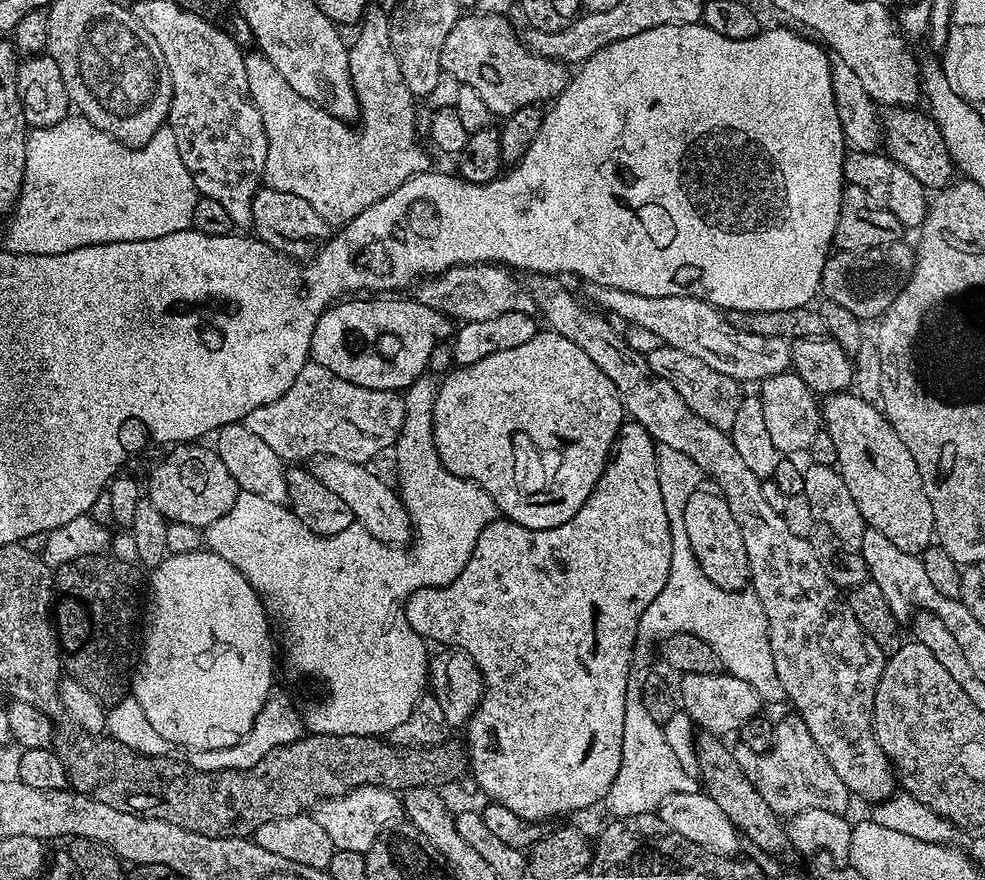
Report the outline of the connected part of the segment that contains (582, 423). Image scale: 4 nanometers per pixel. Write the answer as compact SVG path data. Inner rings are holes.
M540 330L530 342L522 342L522 346L510 346L494 354L486 354L486 358L467 366L453 367L441 380L444 381L439 381L436 400L432 403L432 437L436 452L446 470L450 470L450 474L461 476L463 480L472 480L482 490L486 490L486 494L490 494L490 498L496 504L497 513L516 524L534 530L546 530L570 522L570 518L574 518L574 514L582 510L586 498L590 498L604 465L612 454L612 446L620 434L620 425L626 420L624 404L616 395L614 382L610 382L610 378L606 378L606 374L598 370L596 363L587 356L586 350L574 346L574 342L570 342L570 338L562 334Z

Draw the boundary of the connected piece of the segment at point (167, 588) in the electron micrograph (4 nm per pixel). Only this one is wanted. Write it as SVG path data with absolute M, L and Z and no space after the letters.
M207 550L187 552L186 554L173 552L165 556L164 561L153 571L156 573L156 579L154 603L151 605L150 626L147 627L146 660L143 663L143 668L140 668L142 679L132 678L131 695L136 697L138 706L142 706L150 726L154 726L154 730L158 730L158 734L162 734L162 738L166 738L169 745L181 744L184 750L198 752L234 746L256 727L256 719L262 710L262 706L274 692L274 688L272 688L272 636L268 633L269 613L266 611L265 601L260 593L252 587L251 582L234 565L226 562L226 558Z

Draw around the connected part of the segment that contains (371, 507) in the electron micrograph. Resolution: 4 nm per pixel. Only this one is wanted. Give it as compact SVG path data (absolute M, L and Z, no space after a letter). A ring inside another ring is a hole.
M317 456L311 461L310 470L322 486L334 490L346 506L350 506L355 523L360 524L374 538L378 538L383 544L404 546L413 539L414 529L410 522L410 514L404 503L400 500L400 493L392 488L380 476L371 472L368 464L355 464L346 462L346 458L334 458L333 456Z

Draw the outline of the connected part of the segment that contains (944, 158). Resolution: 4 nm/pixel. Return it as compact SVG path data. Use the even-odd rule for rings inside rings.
M892 106L883 113L882 148L891 160L898 162L898 166L902 166L902 170L910 170L910 174L914 174L914 178L918 178L918 182L922 182L925 189L939 190L947 186L953 179L954 161L952 158L952 148L948 142L943 140L936 121L929 118L924 112L923 114L915 112L916 110L912 106Z

